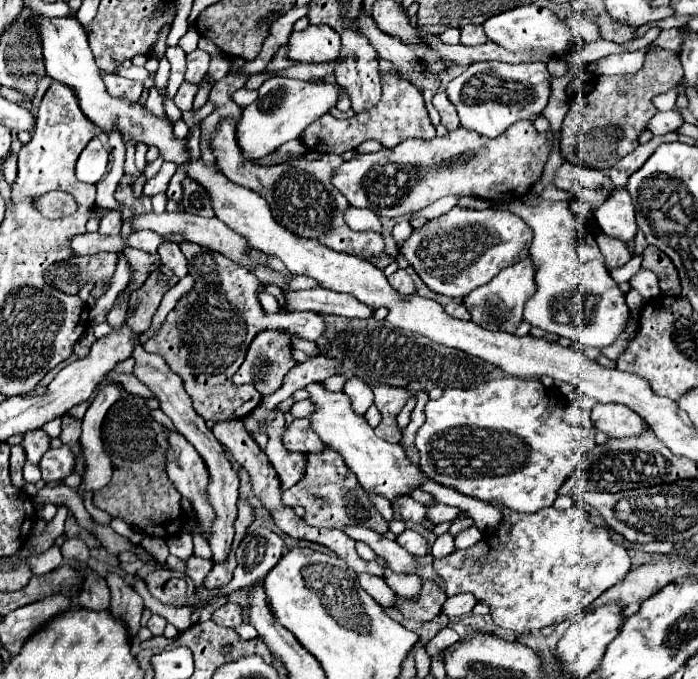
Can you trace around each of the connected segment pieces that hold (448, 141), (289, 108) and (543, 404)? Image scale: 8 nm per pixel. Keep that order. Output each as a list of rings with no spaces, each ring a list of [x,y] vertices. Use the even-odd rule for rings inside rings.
[[[533,121],[513,123],[495,139],[457,127],[431,141],[407,139],[393,149],[357,155],[335,169],[331,183],[353,207],[367,207],[381,217],[403,217],[445,195],[473,195],[489,201],[521,199],[541,177],[547,157],[547,133],[537,133]]]
[[[271,77],[259,87],[259,97],[251,105],[247,105],[241,113],[241,119],[237,121],[237,139],[243,147],[243,155],[247,159],[257,161],[265,157],[267,153],[275,151],[283,143],[291,139],[299,139],[307,125],[317,121],[323,113],[327,113],[331,107],[335,107],[339,95],[343,95],[341,87],[333,87],[327,81],[323,83],[309,83],[309,81],[297,81],[287,77]]]
[[[517,377],[493,379],[469,389],[445,389],[443,395],[425,405],[425,423],[417,431],[421,471],[445,487],[457,489],[489,505],[499,505],[515,513],[535,513],[551,507],[563,481],[577,469],[583,455],[595,447],[595,429],[571,427],[563,420],[565,399],[541,381]]]

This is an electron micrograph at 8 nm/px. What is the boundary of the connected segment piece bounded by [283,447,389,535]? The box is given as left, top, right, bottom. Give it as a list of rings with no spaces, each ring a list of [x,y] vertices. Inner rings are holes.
[[[325,447],[321,453],[309,453],[305,461],[303,479],[291,489],[283,491],[283,503],[301,505],[305,509],[305,523],[311,527],[345,527],[345,525],[361,525],[371,527],[377,533],[387,533],[387,521],[377,513],[367,493],[359,487],[355,473],[343,463],[343,457],[331,447]]]

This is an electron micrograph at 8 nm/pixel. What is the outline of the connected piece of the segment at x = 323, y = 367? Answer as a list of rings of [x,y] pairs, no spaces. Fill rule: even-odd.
[[[311,357],[305,363],[297,363],[289,373],[287,379],[283,379],[283,387],[279,387],[279,391],[275,391],[269,397],[263,397],[259,407],[261,409],[275,409],[281,401],[285,401],[287,397],[291,397],[297,389],[303,389],[311,383],[323,383],[327,377],[337,373],[339,363],[331,357]]]

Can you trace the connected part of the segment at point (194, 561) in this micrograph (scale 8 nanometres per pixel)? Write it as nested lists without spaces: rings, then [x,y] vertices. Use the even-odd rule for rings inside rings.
[[[189,557],[185,561],[186,574],[195,581],[195,583],[203,583],[205,575],[207,575],[213,568],[213,561],[205,561],[205,559],[199,559],[199,557]]]

